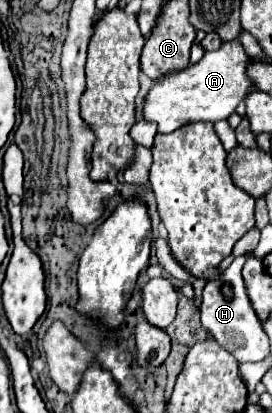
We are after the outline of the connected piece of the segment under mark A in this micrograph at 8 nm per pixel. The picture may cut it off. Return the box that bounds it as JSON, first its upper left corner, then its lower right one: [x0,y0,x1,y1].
[143,39,253,133]

